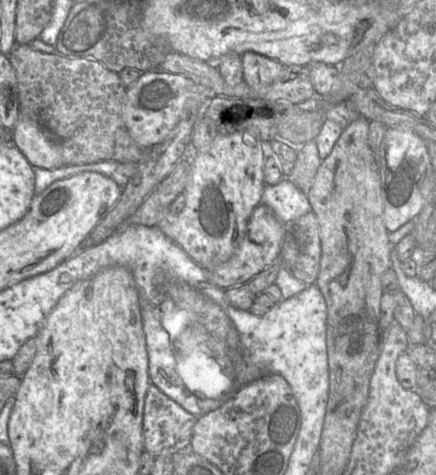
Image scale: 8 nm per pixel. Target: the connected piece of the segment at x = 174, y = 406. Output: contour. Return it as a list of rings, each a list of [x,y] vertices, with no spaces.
[[[150,383],[145,397],[142,420],[144,450],[155,458],[173,456],[176,453],[189,450],[193,428],[197,419],[197,417],[166,396],[157,386]]]

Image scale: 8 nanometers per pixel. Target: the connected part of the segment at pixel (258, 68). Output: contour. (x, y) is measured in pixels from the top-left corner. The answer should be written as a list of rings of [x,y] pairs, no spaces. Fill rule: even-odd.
[[[247,51],[241,56],[243,81],[254,91],[271,85],[284,67],[281,62],[253,51]]]

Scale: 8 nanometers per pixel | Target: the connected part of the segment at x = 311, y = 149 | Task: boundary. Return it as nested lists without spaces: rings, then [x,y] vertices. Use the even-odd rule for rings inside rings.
[[[315,140],[303,145],[297,152],[294,168],[288,179],[307,194],[321,163]]]

